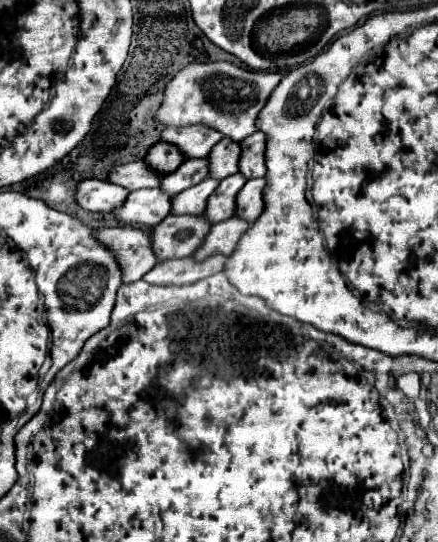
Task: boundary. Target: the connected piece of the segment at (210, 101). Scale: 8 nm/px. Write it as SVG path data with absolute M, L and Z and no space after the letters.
M228 61L214 63L190 63L180 69L164 89L162 105L156 111L156 121L168 127L206 125L220 131L232 141L242 141L256 133L256 117L266 105L270 93L280 83L280 73L252 71L236 67Z

